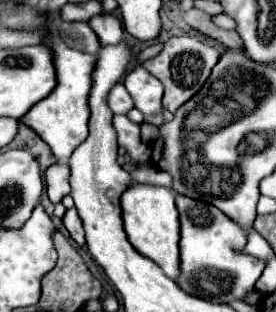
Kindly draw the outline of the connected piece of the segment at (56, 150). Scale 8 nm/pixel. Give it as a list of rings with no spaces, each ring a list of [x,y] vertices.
[[[49,21],[51,33],[43,45],[49,45],[49,49],[55,55],[53,59],[55,59],[55,69],[57,69],[57,87],[49,97],[41,99],[35,107],[31,107],[31,111],[21,119],[21,123],[35,129],[39,137],[51,147],[53,155],[59,161],[67,161],[71,153],[75,151],[75,147],[87,139],[87,121],[89,121],[87,99],[91,91],[91,73],[93,73],[97,57],[65,47],[65,43],[61,43],[61,37],[55,29],[55,23],[57,21]]]

